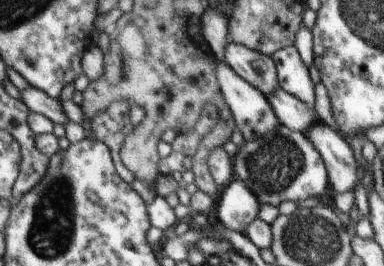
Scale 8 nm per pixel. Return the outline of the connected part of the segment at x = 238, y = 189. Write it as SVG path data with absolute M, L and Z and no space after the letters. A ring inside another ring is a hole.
M234 179L223 190L220 190L221 199L216 203L217 218L230 231L239 231L243 229L257 218L261 203L256 194L247 186L245 181Z

